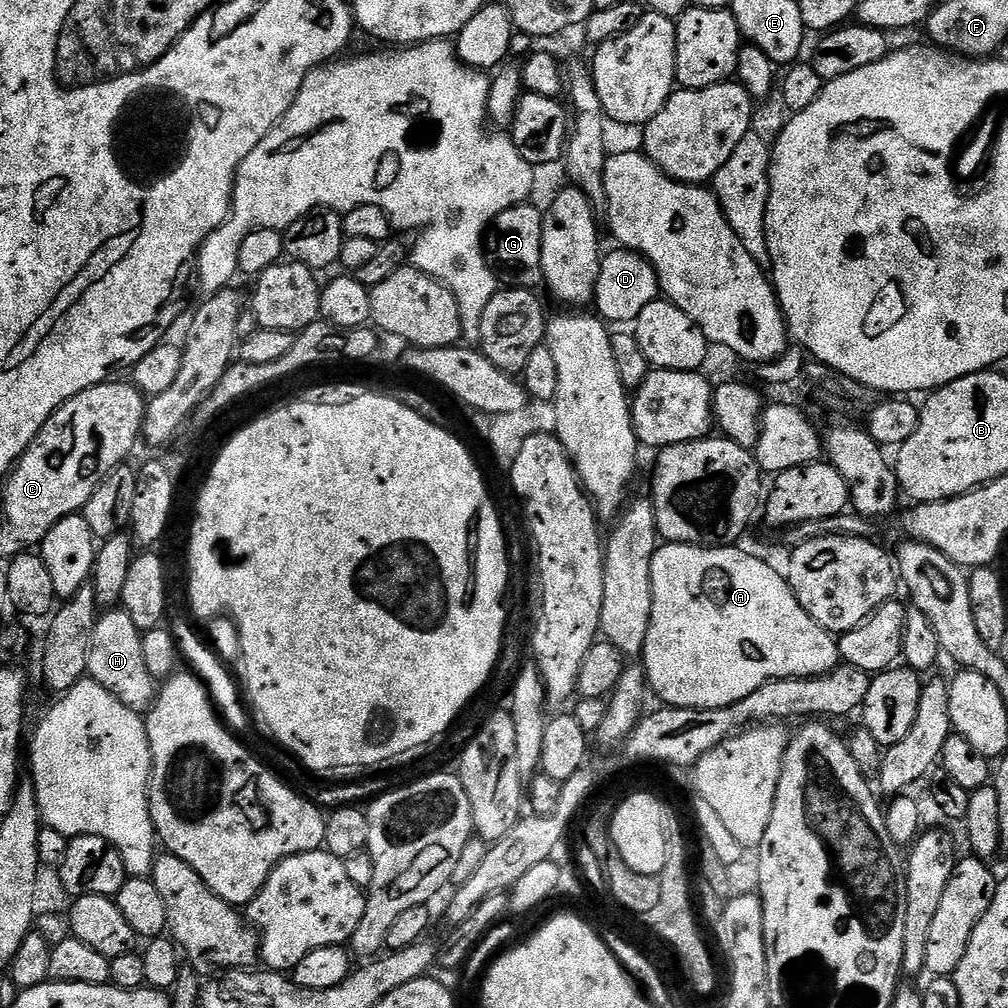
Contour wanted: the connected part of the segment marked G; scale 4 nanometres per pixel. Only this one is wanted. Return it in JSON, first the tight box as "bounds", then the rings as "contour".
{"bounds":[484,202,544,290],"contour":[[[532,202],[510,206],[510,210],[502,210],[502,214],[492,219],[486,233],[484,250],[488,263],[492,265],[505,285],[536,290],[544,284],[543,237],[544,212],[536,209]]]}

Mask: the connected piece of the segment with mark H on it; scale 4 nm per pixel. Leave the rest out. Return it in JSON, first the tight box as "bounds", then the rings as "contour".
{"bounds":[88,610,158,714],"contour":[[[123,610],[108,612],[97,619],[94,626],[94,639],[90,641],[90,662],[88,676],[102,690],[110,690],[122,706],[130,706],[130,710],[146,714],[156,703],[158,682],[146,670],[146,658],[142,654],[143,635],[138,626],[130,619],[130,614]]]}

